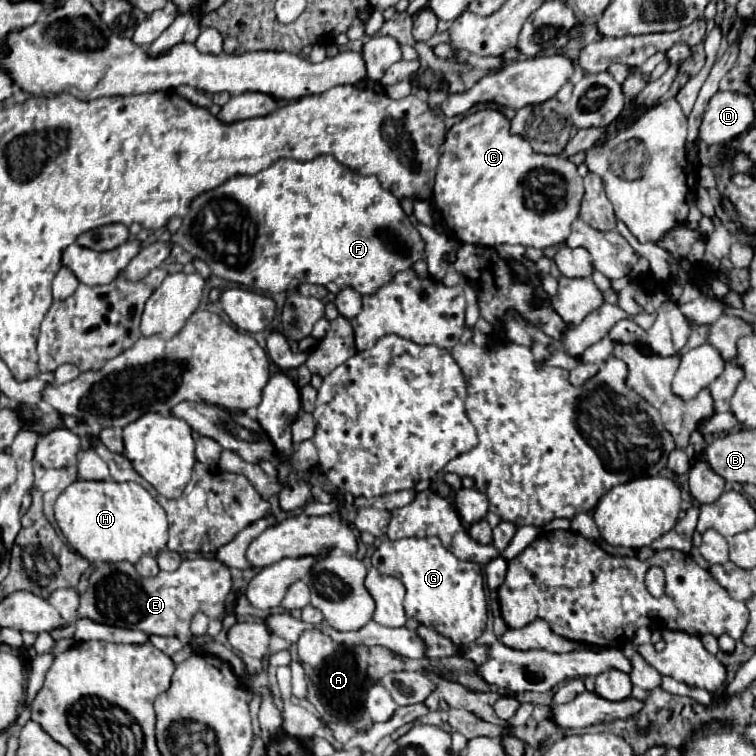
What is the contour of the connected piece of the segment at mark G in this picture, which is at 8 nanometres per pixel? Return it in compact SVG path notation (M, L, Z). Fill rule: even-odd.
M422 537L422 539L398 539L398 541L382 541L370 557L370 565L378 569L382 575L396 577L406 587L404 609L408 619L418 619L422 625L450 637L456 645L468 645L476 641L476 637L484 631L487 623L486 589L482 568L470 561L458 561L446 547L440 545L436 537Z

